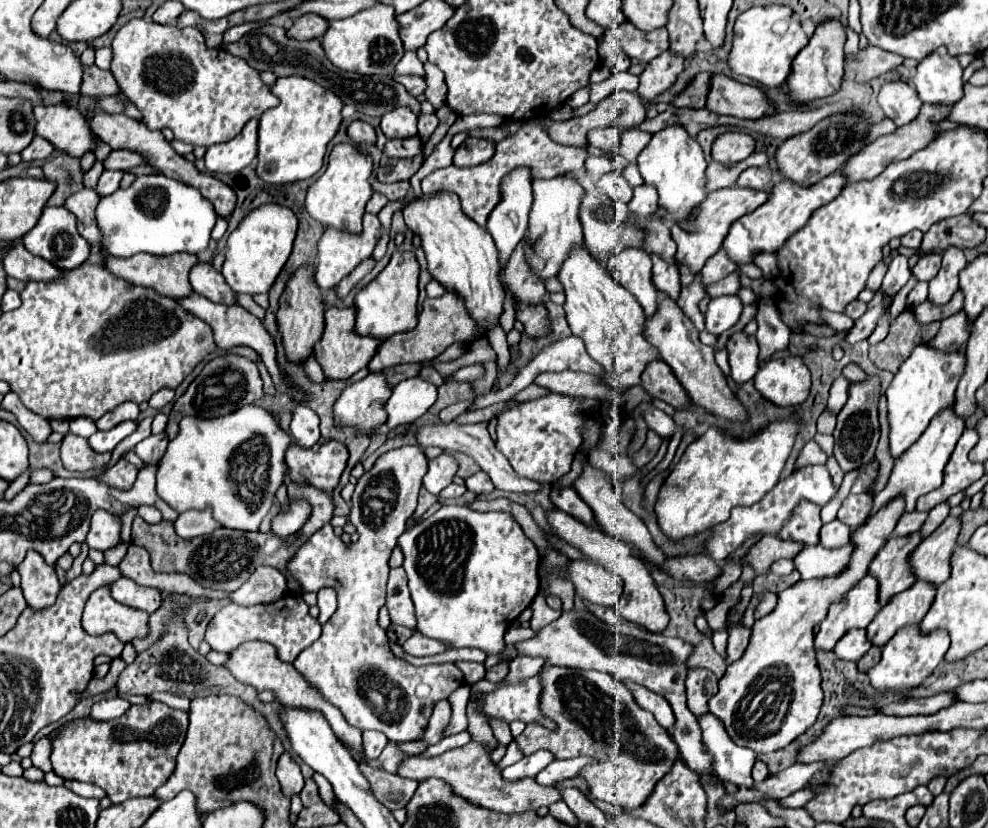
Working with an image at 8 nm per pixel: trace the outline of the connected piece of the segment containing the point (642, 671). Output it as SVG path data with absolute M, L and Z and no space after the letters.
M572 608L570 612L562 612L562 616L542 628L538 636L516 644L520 654L528 656L542 656L546 664L552 666L568 666L568 668L592 668L610 672L616 680L632 680L640 686L646 686L648 690L664 696L668 704L674 710L674 730L672 738L682 752L682 758L686 760L688 768L694 768L698 772L700 784L704 784L704 778L710 776L710 782L716 784L718 776L710 764L710 756L706 756L706 748L702 748L702 730L696 720L696 716L686 706L686 672L688 672L688 656L692 654L692 644L668 638L662 634L650 634L644 628L624 622L620 626L612 626L600 618L596 618L592 612L582 612Z

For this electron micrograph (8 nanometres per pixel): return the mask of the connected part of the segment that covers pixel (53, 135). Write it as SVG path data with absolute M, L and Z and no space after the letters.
M36 106L34 116L38 120L36 134L50 140L62 154L82 158L86 152L96 150L94 134L86 128L86 120L78 114L78 108Z

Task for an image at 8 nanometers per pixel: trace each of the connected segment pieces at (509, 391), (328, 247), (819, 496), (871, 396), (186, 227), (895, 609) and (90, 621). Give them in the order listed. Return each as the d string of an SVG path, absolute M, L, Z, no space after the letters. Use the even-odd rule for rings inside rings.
M568 336L568 338L562 338L562 340L546 346L528 366L524 366L524 370L520 370L520 374L512 380L510 386L500 388L490 394L484 394L484 396L478 396L478 402L474 408L484 408L490 404L512 400L520 390L524 390L528 384L532 384L540 372L562 372L562 370L578 370L578 372L598 374L602 370L602 366L598 366L598 362L594 362L590 358L584 342L578 336Z
M364 214L364 232L360 236L352 236L348 232L338 232L336 228L328 228L318 242L318 262L316 262L316 284L322 292L332 290L344 276L348 276L364 258L368 258L380 238L380 220L374 214Z
M806 466L806 468L792 472L786 480L778 482L760 502L756 502L754 506L734 508L732 516L724 524L718 524L716 528L712 528L712 538L708 540L710 558L714 558L716 562L722 562L730 552L734 552L744 540L748 540L754 534L778 534L778 530L790 518L792 510L796 508L800 500L810 500L818 506L824 506L826 502L834 498L836 492L838 488L834 488L830 474L824 466Z
M876 376L868 378L866 382L850 386L850 398L838 414L838 424L834 428L834 458L838 460L842 472L852 472L862 468L874 458L874 450L880 438L880 424L878 424L878 398L880 398L880 382Z
M164 174L140 176L130 188L118 188L114 194L98 202L96 224L102 232L100 254L116 258L130 258L138 252L152 256L168 256L176 252L200 254L210 242L216 218L212 204L202 198L196 188L166 178Z
M916 580L906 592L892 596L890 604L882 606L878 616L872 620L868 630L868 640L874 646L884 646L886 640L894 636L894 632L906 624L918 624L932 606L936 594L936 586L924 580Z
M102 586L90 594L86 602L82 628L92 636L112 632L118 640L128 644L134 638L144 638L148 634L148 612L118 604L110 596L110 586Z

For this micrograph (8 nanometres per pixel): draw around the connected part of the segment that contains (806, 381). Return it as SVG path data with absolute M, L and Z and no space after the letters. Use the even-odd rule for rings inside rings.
M800 358L770 360L754 382L760 396L776 406L798 406L810 394L810 372Z

